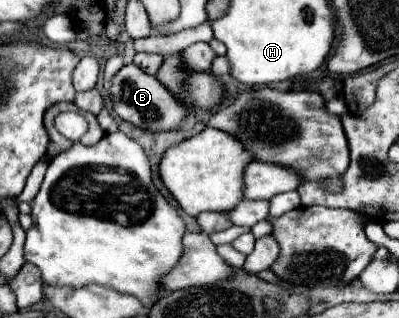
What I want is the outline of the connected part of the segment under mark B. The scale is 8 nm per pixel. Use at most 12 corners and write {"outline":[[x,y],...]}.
{"outline":[[135,64],[111,82],[115,116],[175,130],[187,108]]}

